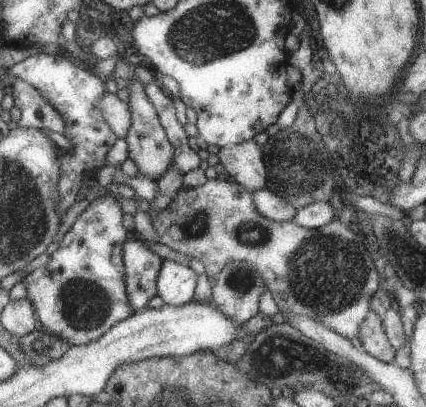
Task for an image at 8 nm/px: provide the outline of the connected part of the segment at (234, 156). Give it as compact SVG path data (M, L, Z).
M247 140L233 147L220 148L216 151L222 165L225 167L228 175L234 177L234 181L241 187L247 188L250 193L257 190L263 190L267 183L267 172L264 159L261 155L261 148L252 140Z

